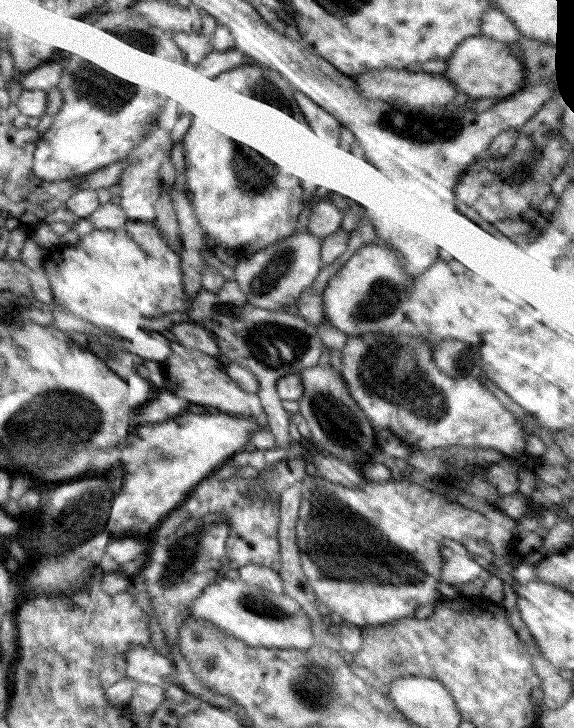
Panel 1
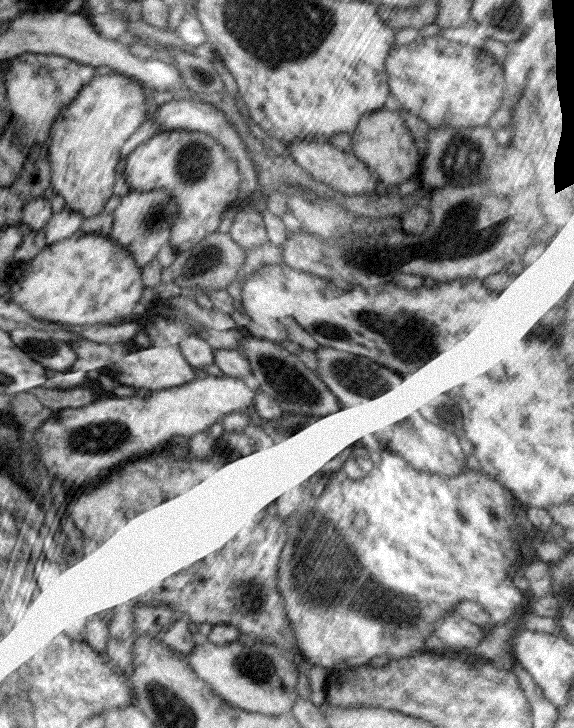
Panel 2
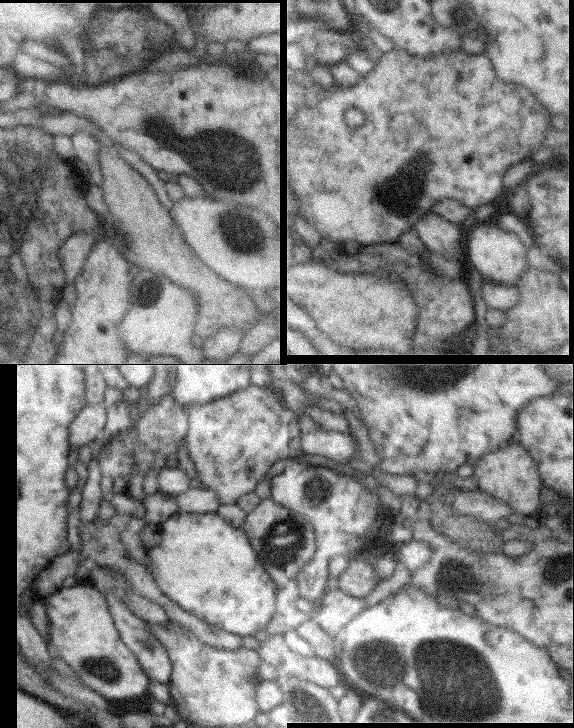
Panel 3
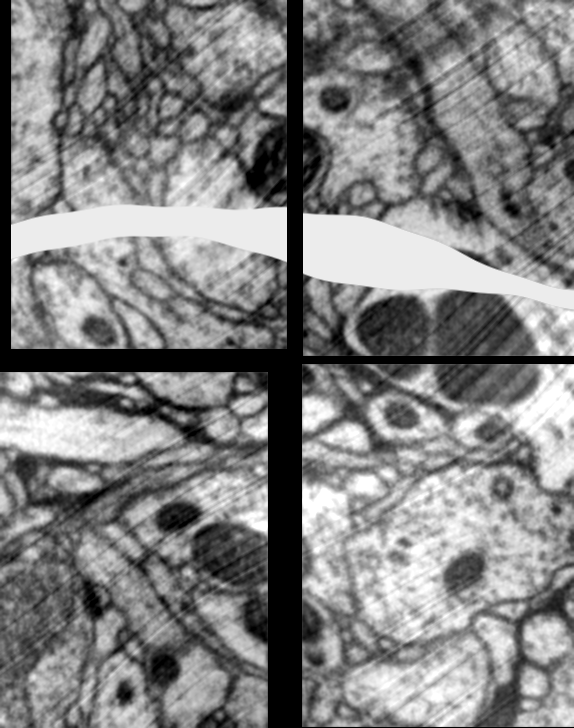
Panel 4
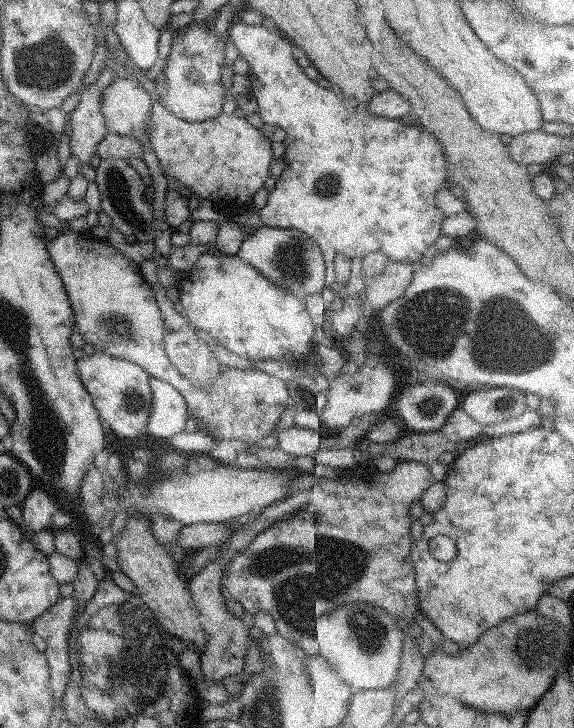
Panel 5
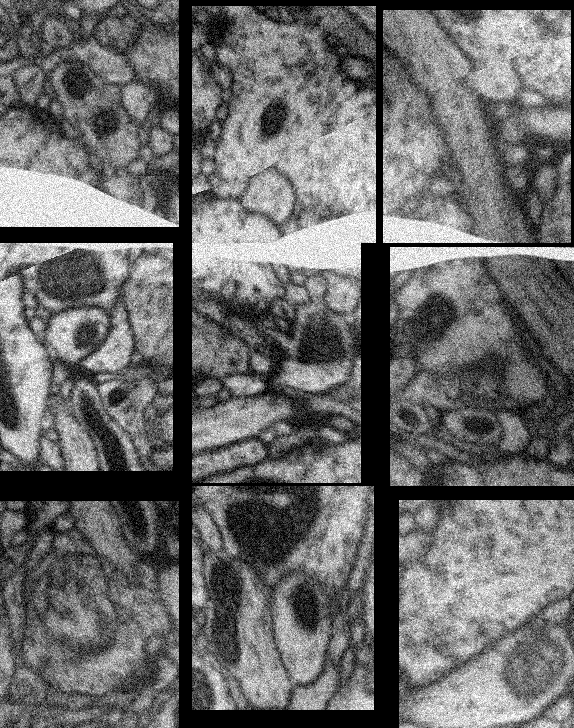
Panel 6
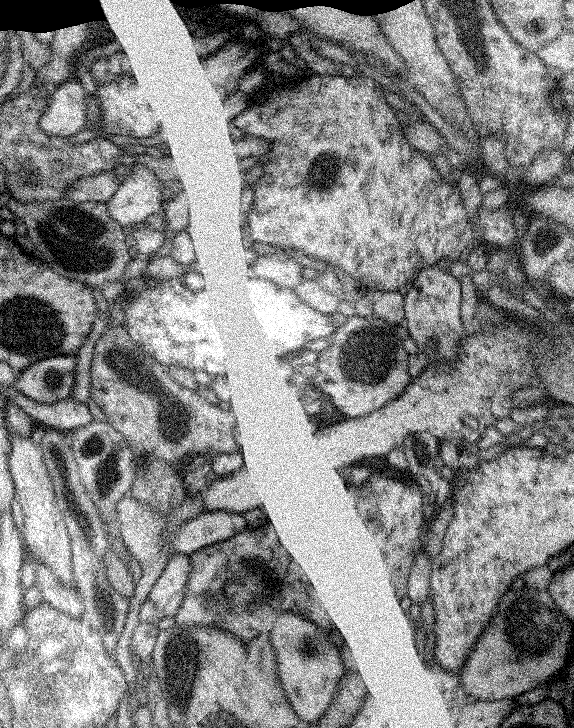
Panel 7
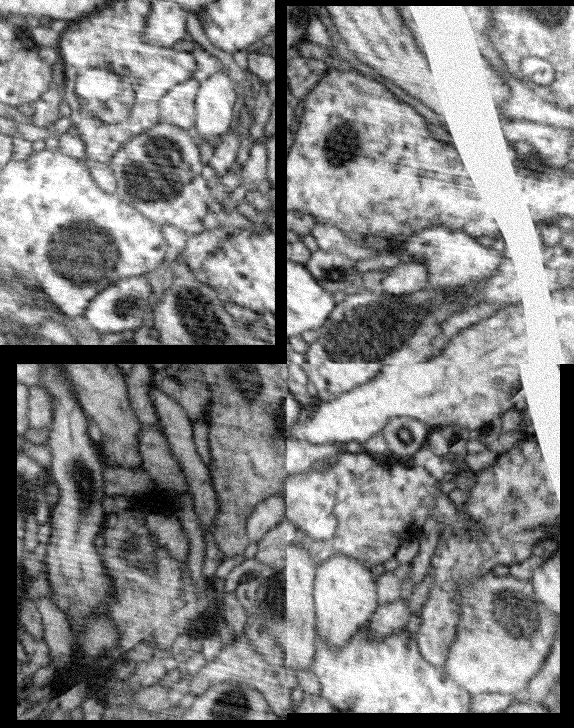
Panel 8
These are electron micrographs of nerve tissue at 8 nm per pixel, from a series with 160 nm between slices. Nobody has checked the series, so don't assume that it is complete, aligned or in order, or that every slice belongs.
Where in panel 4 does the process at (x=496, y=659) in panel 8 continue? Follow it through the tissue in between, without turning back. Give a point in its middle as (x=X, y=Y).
(x=445, y=690)

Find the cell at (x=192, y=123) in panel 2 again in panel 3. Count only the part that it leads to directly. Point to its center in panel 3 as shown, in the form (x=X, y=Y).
(x=342, y=446)

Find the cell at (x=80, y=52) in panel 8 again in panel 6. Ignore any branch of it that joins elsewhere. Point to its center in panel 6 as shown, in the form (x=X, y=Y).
(x=115, y=34)

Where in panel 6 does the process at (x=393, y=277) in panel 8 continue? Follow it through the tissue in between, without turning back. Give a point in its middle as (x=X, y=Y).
(x=344, y=292)

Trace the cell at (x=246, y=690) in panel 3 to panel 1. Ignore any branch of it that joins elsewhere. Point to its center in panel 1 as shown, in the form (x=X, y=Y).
(x=200, y=378)

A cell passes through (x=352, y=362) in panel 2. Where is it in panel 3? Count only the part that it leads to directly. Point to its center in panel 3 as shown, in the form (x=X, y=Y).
(x=398, y=12)

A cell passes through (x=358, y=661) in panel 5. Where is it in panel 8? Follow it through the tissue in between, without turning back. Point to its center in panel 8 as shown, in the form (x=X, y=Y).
(x=344, y=598)

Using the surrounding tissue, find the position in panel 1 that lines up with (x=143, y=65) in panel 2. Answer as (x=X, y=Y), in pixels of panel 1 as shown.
(x=219, y=2)

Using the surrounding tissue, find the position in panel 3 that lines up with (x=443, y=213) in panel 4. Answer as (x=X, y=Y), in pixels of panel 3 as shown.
(x=429, y=601)

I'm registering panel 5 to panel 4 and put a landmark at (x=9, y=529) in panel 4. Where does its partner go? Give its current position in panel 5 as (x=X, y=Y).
(x=83, y=600)

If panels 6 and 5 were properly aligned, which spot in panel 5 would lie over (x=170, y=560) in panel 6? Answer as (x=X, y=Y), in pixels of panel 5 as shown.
(x=216, y=597)

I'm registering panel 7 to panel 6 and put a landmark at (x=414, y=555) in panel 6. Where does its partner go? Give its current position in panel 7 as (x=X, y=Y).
(x=431, y=543)

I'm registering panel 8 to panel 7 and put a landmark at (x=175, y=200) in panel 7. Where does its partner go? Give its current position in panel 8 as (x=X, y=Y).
(x=242, y=131)

